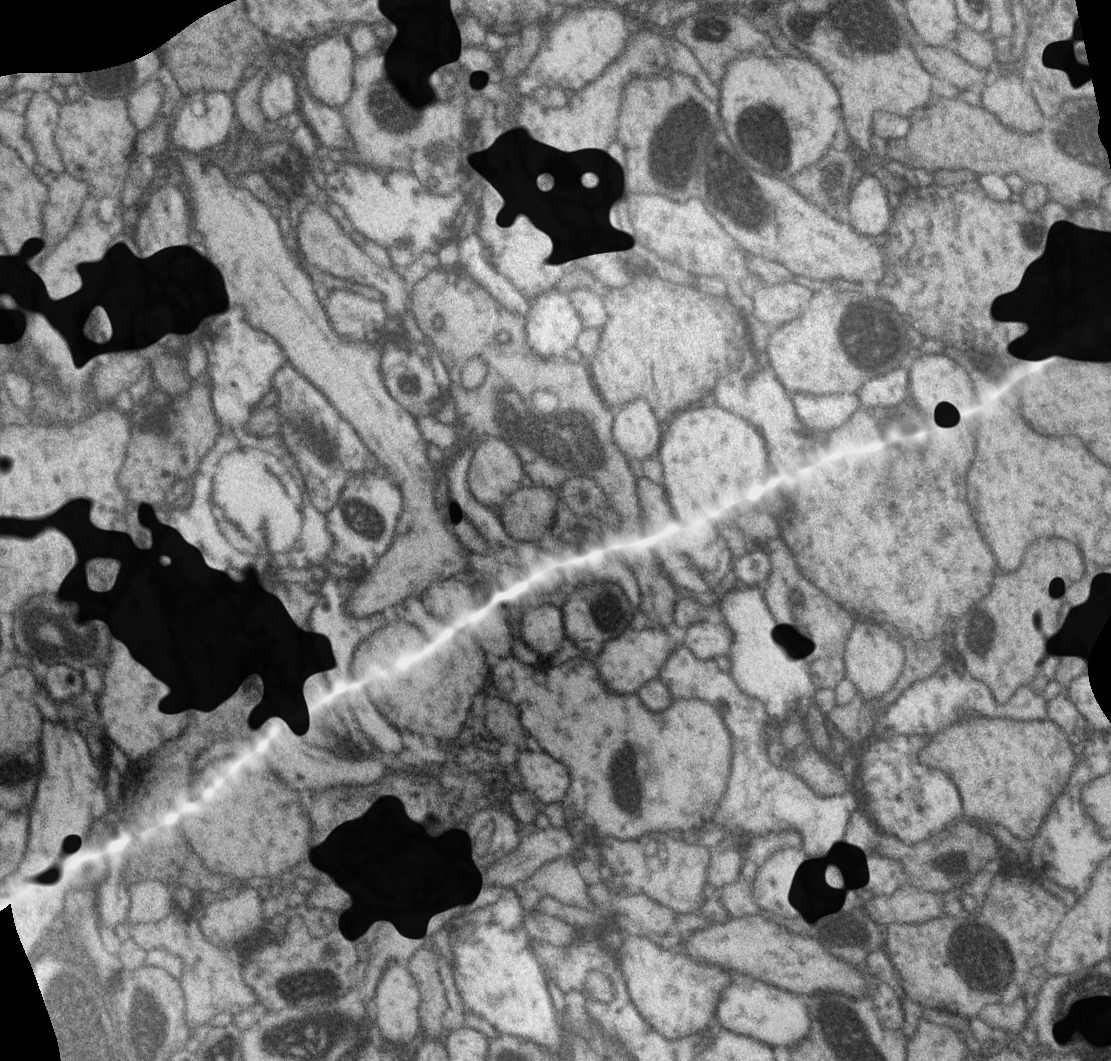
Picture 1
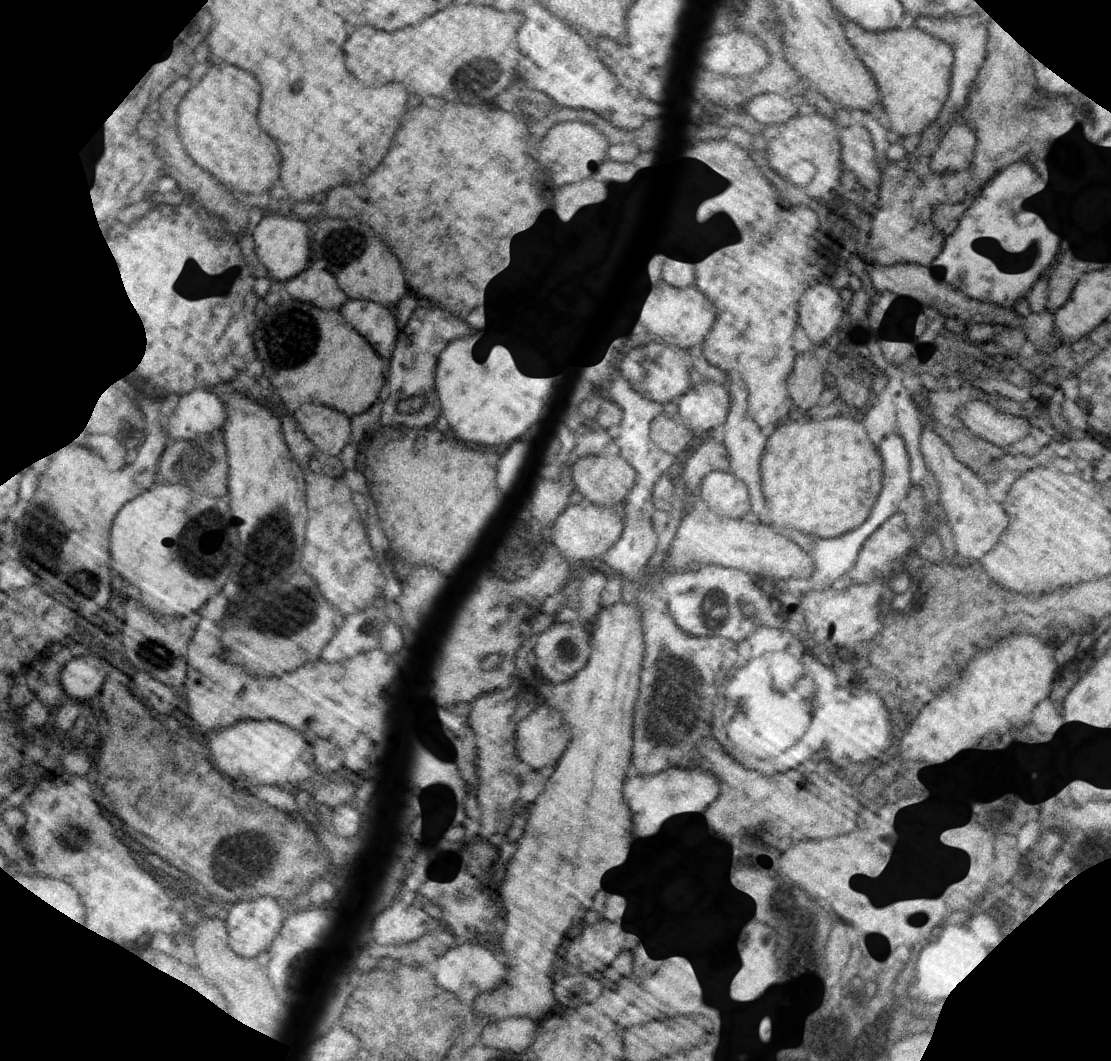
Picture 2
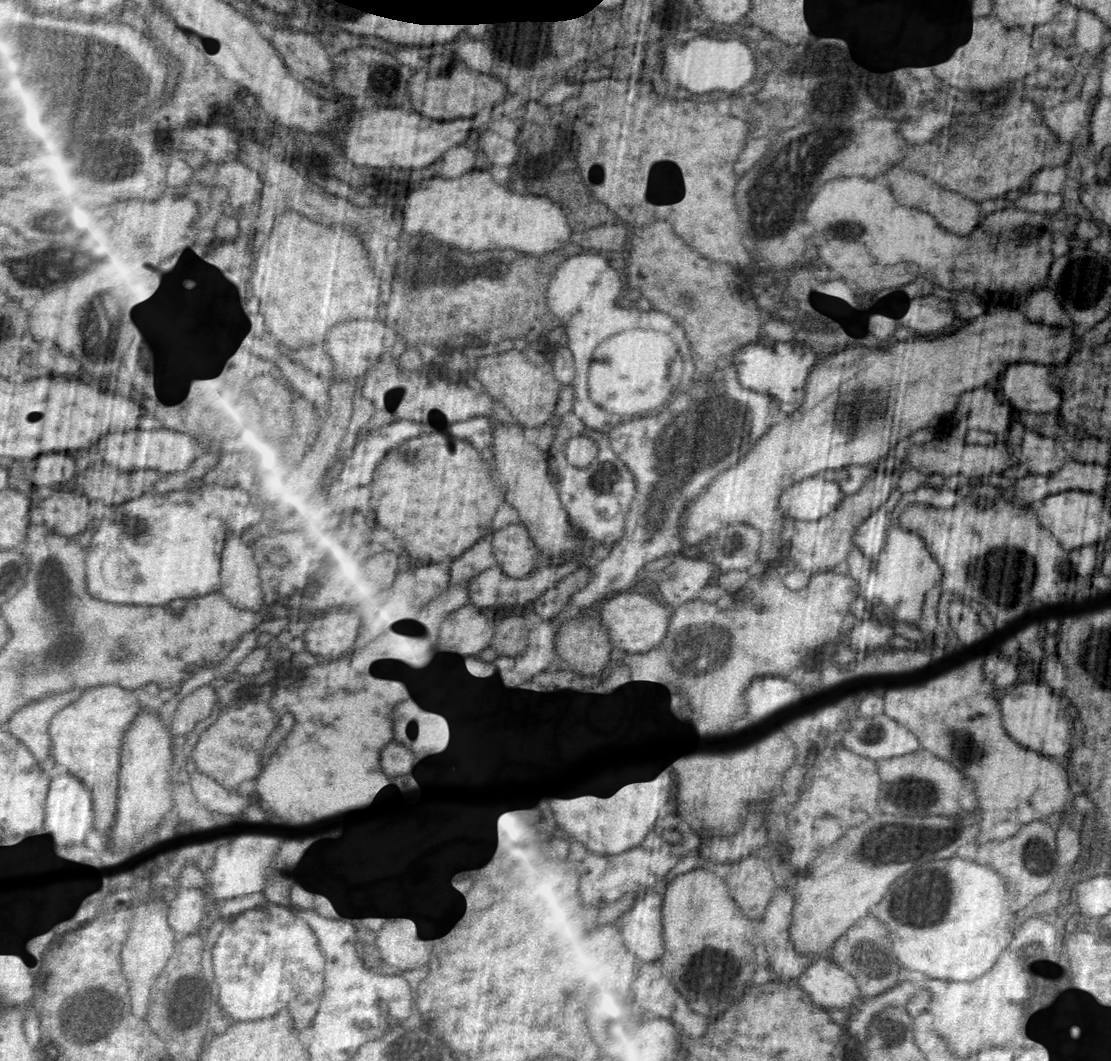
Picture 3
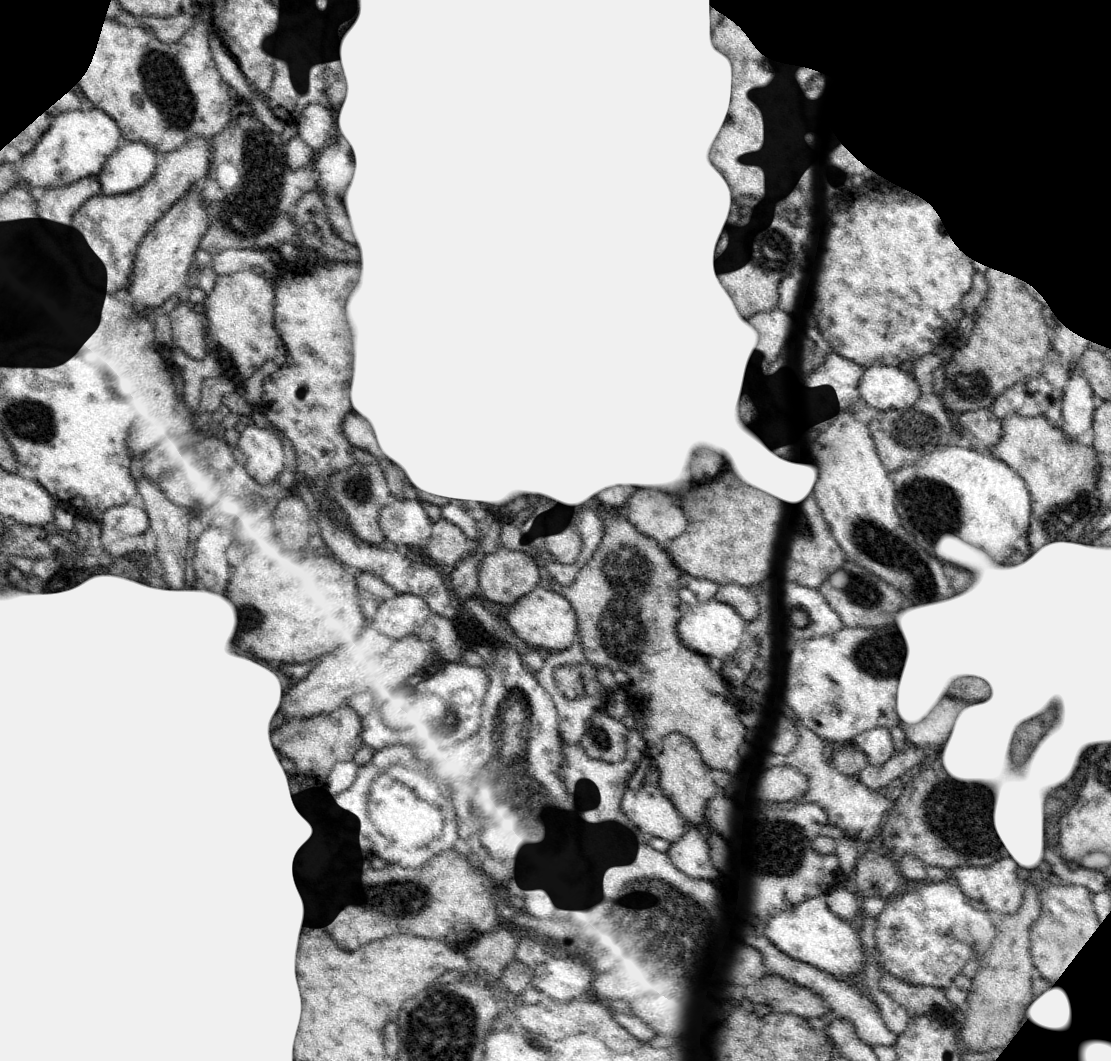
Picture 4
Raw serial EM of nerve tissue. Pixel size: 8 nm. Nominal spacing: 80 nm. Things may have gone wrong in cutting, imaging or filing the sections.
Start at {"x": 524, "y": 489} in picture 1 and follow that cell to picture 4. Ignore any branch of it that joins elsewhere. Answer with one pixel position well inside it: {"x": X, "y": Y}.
{"x": 505, "y": 576}

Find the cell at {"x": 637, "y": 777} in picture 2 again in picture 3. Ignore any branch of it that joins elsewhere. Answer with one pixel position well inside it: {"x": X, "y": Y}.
{"x": 781, "y": 371}

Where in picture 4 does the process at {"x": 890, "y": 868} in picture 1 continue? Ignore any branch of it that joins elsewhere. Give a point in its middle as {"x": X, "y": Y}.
{"x": 315, "y": 123}

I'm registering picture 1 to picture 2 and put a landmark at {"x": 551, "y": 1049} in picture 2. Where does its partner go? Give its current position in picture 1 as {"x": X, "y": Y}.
{"x": 108, "y": 124}

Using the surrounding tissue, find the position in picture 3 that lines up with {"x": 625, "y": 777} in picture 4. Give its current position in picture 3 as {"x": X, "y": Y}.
{"x": 771, "y": 518}

